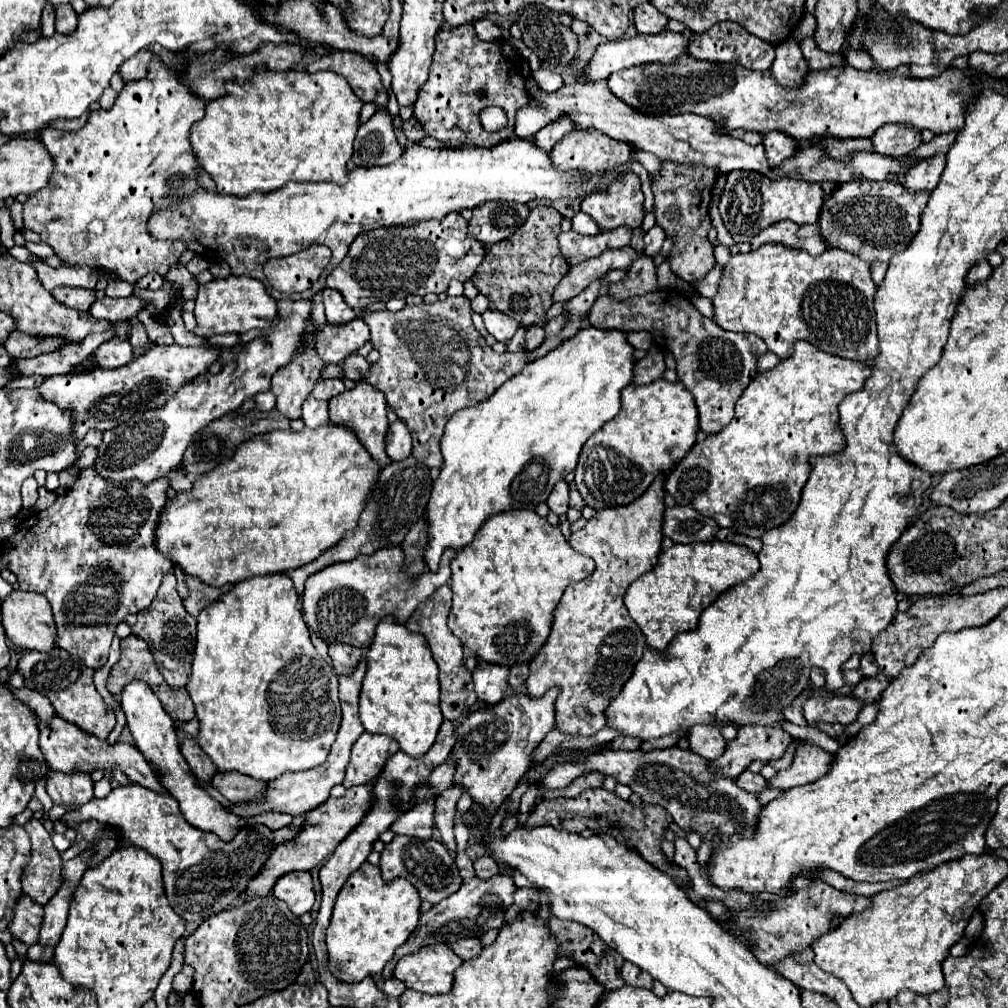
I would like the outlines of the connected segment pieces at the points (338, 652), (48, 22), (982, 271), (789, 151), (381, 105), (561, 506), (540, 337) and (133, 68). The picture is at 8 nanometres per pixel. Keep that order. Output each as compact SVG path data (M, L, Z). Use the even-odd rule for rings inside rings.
M332 644L328 656L332 658L332 666L338 676L350 676L356 670L358 662L362 660L364 650L348 644Z
M48 2L44 4L44 16L42 16L42 36L54 34L54 6Z
M980 260L980 264L974 264L972 272L968 272L966 276L966 284L976 284L976 282L982 282L990 276L992 272L992 266L986 262L986 260Z
M774 130L774 132L768 132L764 136L764 150L766 150L766 156L768 156L768 164L772 164L772 168L776 168L788 156L794 156L796 140Z
M332 52L308 66L308 72L330 70L344 76L362 102L374 102L376 110L386 110L388 90L384 88L376 64L356 52Z
M560 480L556 484L556 488L550 492L546 504L550 506L552 512L556 512L558 516L562 516L562 514L568 512L568 496L570 496L570 488L568 488L568 484L564 480Z
M532 326L532 328L526 332L526 348L528 348L528 350L536 350L542 342L544 342L544 330Z
M144 48L140 50L136 56L132 56L130 60L126 60L120 68L120 74L126 82L132 82L132 80L140 80L140 78L146 78L148 74L148 64L150 60L154 60L154 48Z

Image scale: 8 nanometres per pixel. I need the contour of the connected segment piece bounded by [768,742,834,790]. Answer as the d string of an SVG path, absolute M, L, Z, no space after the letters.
M800 742L800 748L794 754L792 766L776 772L776 776L772 776L768 780L768 788L788 790L794 786L810 784L810 782L818 780L820 776L824 776L824 772L828 772L832 758L834 756L828 754L826 750L820 750L818 746L814 746L810 742Z

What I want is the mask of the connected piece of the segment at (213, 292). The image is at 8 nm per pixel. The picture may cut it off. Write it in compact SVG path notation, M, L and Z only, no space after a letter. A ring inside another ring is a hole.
M248 276L216 278L198 288L198 298L194 308L194 316L196 316L194 334L212 336L212 334L226 334L226 332L246 332L250 328L264 330L272 324L276 312L278 312L278 304L266 292L262 282L252 280Z

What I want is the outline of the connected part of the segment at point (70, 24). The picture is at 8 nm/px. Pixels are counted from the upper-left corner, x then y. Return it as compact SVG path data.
M70 4L56 6L56 32L60 34L72 34L78 24L78 14Z

